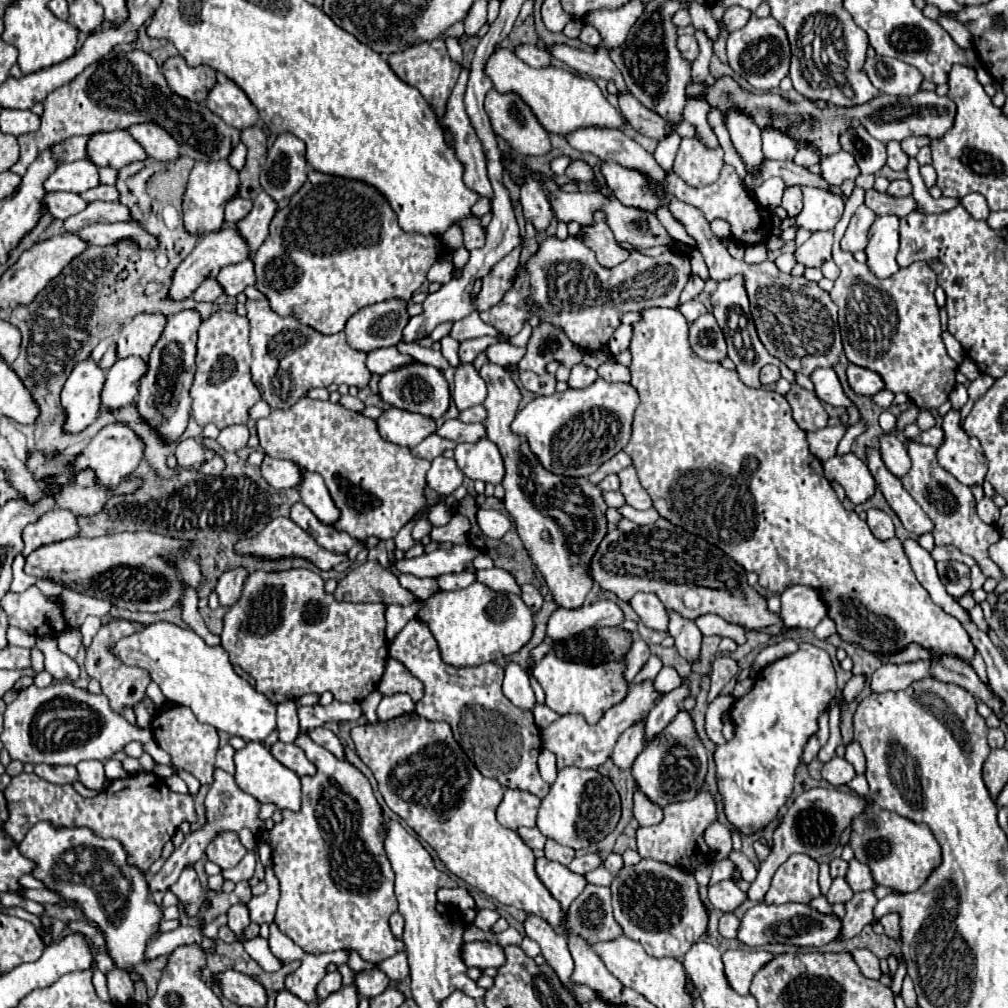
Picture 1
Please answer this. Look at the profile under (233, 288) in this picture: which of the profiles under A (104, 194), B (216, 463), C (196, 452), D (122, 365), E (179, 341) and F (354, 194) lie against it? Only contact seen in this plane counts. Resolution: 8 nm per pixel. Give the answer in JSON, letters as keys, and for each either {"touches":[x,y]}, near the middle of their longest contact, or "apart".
{"A":"apart","B":"apart","C":"apart","D":"apart","E":"apart","F":{"touches":[254,270]}}

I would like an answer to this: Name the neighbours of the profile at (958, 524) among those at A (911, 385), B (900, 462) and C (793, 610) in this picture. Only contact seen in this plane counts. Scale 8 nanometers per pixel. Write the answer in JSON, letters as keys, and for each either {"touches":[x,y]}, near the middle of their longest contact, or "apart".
{"A":"apart","B":{"touches":[910,460]},"C":"apart"}

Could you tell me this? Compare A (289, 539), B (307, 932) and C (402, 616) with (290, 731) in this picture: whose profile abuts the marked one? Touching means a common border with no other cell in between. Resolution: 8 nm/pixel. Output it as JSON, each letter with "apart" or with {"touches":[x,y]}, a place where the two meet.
{"A":"apart","B":{"touches":[298,725]},"C":"apart"}

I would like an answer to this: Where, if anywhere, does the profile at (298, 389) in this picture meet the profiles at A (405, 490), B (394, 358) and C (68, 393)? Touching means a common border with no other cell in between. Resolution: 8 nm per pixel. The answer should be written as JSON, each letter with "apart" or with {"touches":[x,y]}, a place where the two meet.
{"A":{"touches":[289,406]},"B":{"touches":[366,365]},"C":"apart"}

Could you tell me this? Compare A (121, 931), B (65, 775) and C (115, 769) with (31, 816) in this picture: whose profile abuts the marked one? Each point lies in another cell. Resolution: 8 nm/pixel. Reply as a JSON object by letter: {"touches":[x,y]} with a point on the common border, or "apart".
{"A":{"touches":[94,832]},"B":{"touches":[50,782]},"C":{"touches":[118,778]}}

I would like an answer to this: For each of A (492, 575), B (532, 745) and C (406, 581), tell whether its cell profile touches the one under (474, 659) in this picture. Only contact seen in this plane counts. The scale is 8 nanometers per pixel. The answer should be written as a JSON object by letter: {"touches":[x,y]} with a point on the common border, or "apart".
{"A":{"touches":[496,590]},"B":{"touches":[440,653]},"C":{"touches":[430,595]}}

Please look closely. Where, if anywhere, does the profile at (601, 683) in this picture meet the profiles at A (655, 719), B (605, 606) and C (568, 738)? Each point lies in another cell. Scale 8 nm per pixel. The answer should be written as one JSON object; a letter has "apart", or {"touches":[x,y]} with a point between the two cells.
{"A":"apart","B":{"touches":[544,655]},"C":{"touches":[602,715]}}

